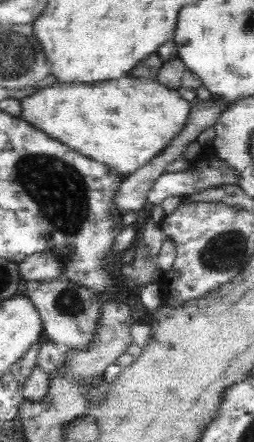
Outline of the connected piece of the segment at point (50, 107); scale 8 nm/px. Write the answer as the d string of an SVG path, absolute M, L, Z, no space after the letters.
M136 77L119 78L109 82L95 82L89 86L63 86L54 83L41 92L34 92L23 99L23 114L19 118L31 123L56 141L66 144L75 152L100 162L120 178L129 178L141 166L159 156L187 124L193 103L181 98L176 90L161 85L157 80Z

